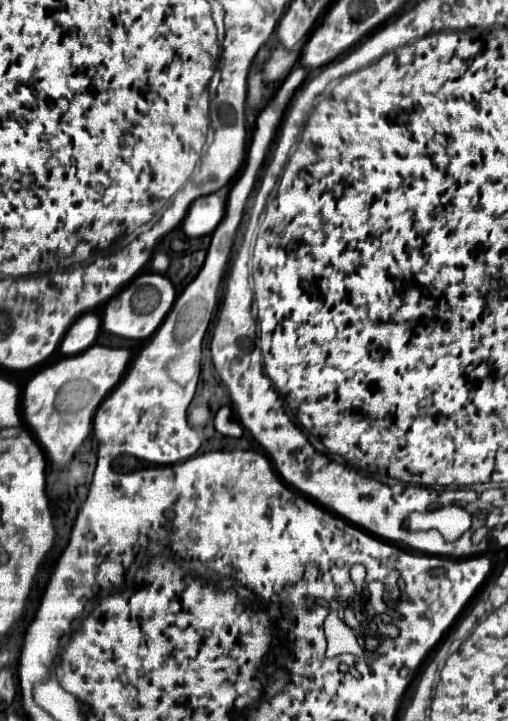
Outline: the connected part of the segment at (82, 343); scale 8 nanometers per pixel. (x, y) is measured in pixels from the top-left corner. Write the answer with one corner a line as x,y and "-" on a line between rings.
87,313
87,315
81,315
73,325
71,329
67,331
67,335
63,337
61,341
61,347
59,351
63,355
77,355
77,353
83,353
85,349
89,349
97,335
99,335
99,315
97,313

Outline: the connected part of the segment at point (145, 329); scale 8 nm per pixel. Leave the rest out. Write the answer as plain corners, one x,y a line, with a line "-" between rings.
143,273
137,279
133,279
115,299
111,299
105,305
103,329
125,339
147,339
163,323
173,303
175,303
173,283
165,275
159,275
159,273

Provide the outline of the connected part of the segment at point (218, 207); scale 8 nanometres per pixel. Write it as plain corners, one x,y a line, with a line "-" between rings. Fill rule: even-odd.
229,185
199,197
191,207
189,213
185,217
185,221
181,223
183,231
187,237
203,237
203,235
211,235
215,231
215,227
221,223
223,215
225,215
225,203
227,203
227,195
229,195

